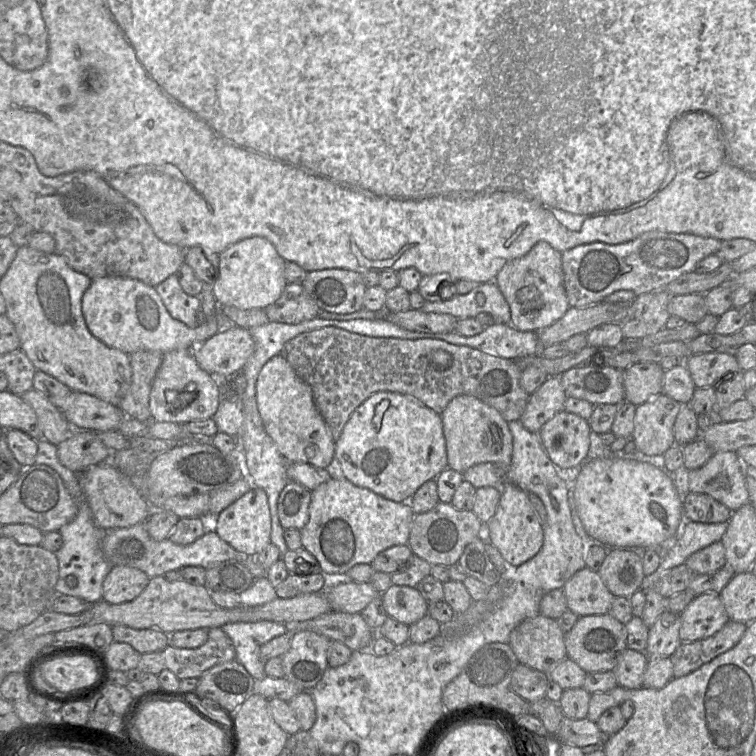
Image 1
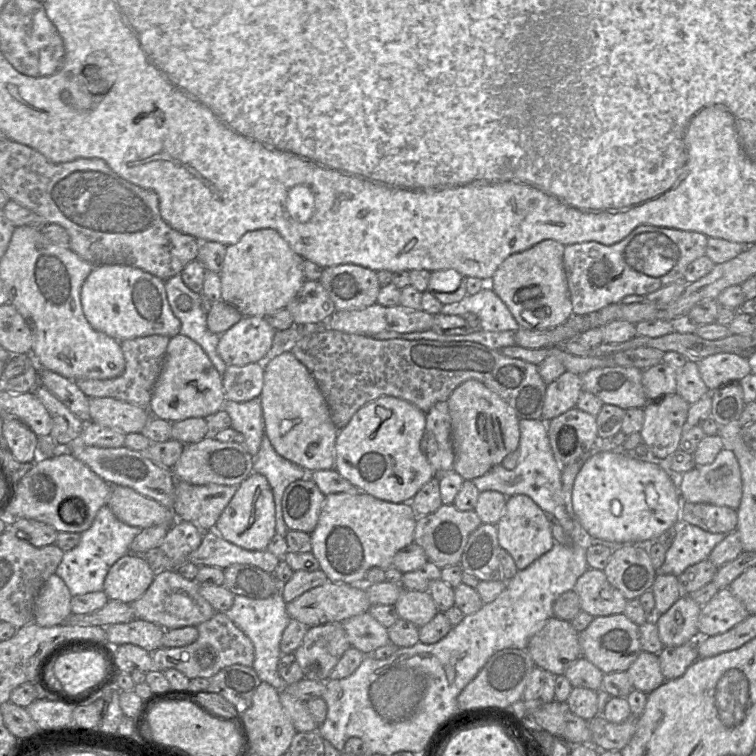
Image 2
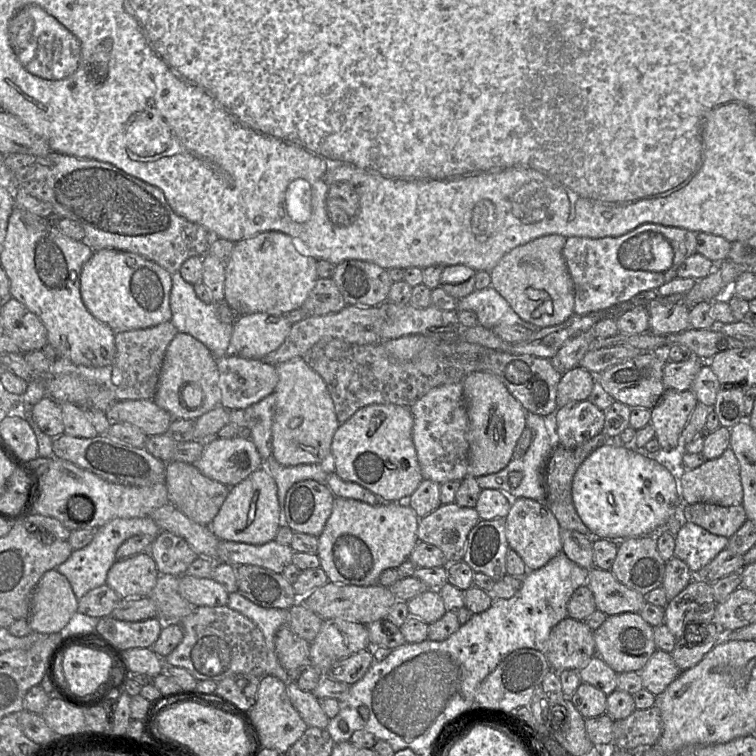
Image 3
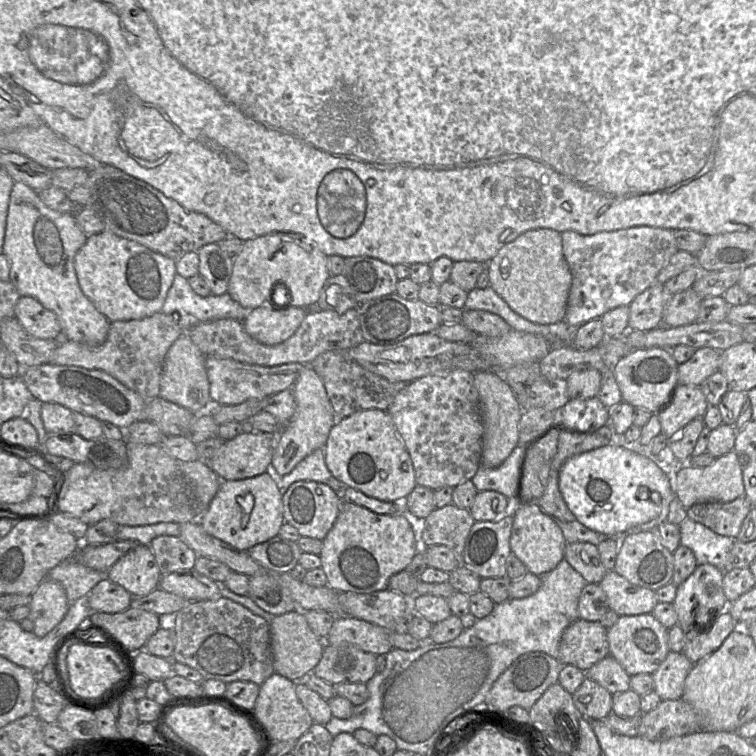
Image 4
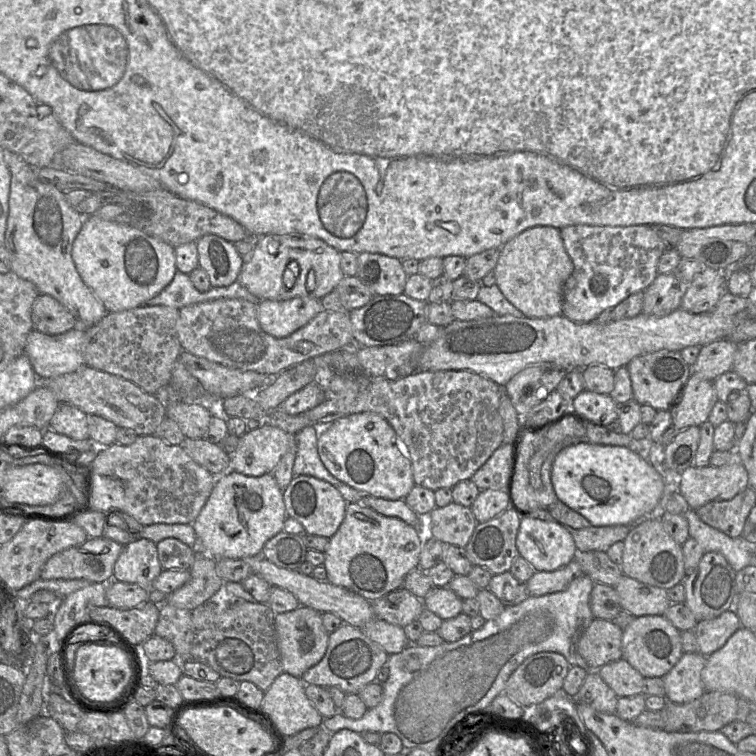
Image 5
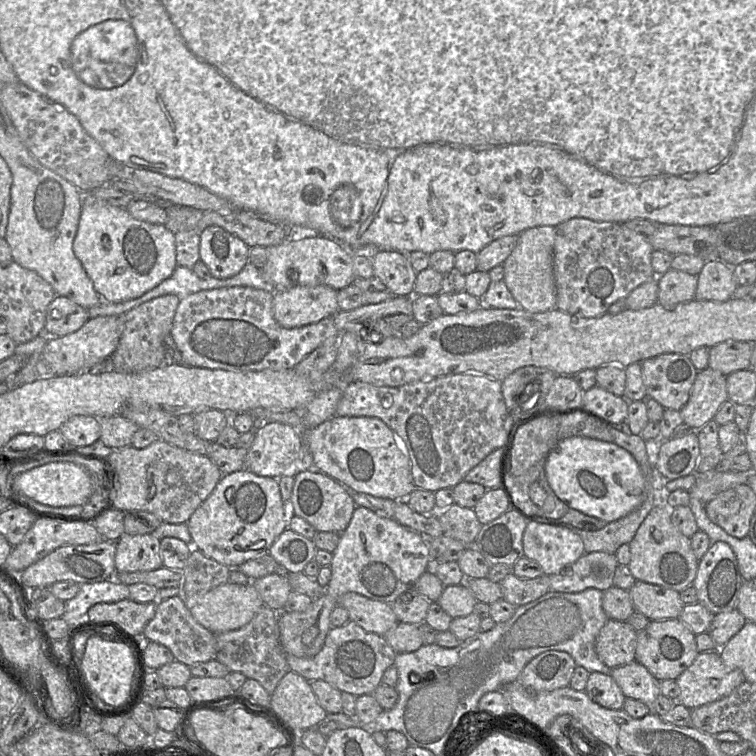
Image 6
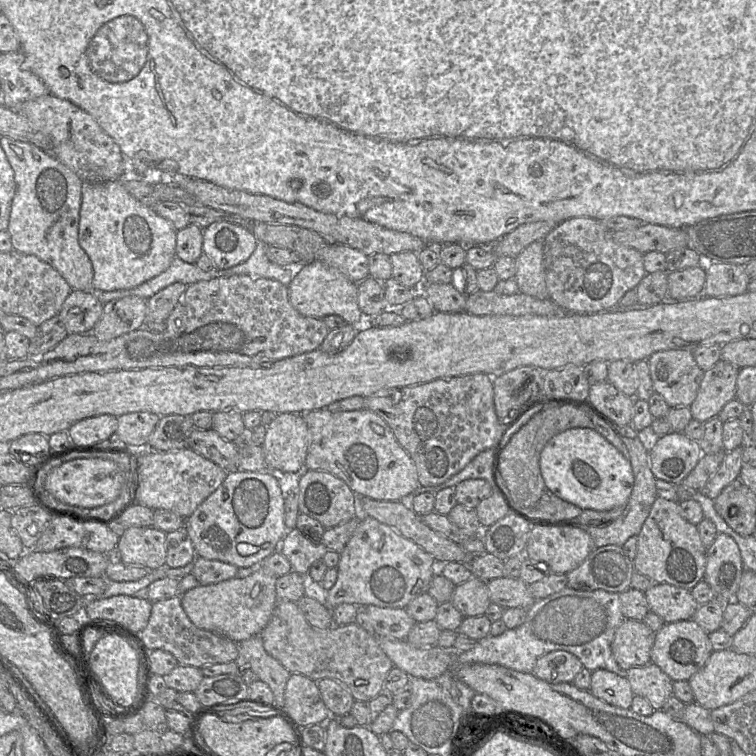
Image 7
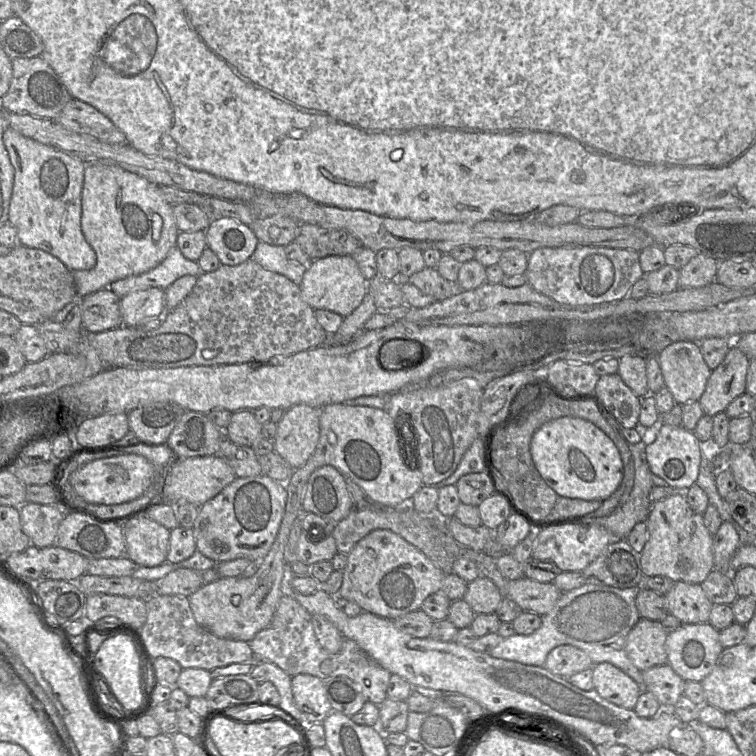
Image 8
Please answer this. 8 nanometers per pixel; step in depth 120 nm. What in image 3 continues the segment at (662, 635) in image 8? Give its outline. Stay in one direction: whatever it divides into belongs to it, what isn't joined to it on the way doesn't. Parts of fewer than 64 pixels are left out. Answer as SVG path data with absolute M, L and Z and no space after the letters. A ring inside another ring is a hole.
M566 617L551 629L544 655L556 672L579 670L596 655L593 631L585 622Z

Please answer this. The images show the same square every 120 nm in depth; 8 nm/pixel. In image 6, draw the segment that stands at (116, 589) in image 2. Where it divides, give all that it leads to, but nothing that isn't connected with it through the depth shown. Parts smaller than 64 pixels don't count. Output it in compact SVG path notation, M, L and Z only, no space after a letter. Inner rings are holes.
M151 533L123 534L116 541L117 572L151 571L163 567L160 541Z

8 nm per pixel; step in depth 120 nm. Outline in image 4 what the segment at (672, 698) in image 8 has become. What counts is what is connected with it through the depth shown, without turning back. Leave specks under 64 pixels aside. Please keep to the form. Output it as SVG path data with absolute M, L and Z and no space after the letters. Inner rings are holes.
M611 655L595 663L585 673L586 677L597 682L611 694L630 689L630 675Z

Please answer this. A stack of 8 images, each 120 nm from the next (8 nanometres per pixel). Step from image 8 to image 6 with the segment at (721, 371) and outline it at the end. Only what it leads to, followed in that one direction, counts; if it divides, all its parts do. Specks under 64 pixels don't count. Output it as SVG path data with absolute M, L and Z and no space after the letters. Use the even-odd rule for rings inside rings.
M709 367L700 370L696 374L688 401L679 410L682 420L692 429L700 429L714 419L726 400L726 376Z

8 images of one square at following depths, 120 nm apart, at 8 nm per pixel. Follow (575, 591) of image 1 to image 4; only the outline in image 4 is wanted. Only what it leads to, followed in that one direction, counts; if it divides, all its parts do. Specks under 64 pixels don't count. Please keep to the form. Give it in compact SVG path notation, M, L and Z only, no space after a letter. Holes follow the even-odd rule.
M612 570L607 571L598 584L606 594L609 609L619 616L650 614L658 603L654 590L634 585Z

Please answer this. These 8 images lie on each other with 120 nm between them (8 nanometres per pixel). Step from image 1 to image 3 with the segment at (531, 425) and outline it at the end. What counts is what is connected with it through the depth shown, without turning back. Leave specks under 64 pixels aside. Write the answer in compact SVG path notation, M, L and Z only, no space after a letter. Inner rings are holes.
M575 367L562 374L557 386L556 403L558 408L569 403L587 400L596 378L595 374L581 367Z

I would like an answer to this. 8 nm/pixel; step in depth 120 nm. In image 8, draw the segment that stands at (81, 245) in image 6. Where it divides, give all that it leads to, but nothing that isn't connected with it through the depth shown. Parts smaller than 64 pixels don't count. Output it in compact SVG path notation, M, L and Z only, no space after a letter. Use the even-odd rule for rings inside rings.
M89 163L84 170L81 195L81 231L96 254L96 265L90 270L71 271L78 298L108 287L111 283L140 275L158 266L176 246L179 230L172 205L166 202L159 186L113 163Z

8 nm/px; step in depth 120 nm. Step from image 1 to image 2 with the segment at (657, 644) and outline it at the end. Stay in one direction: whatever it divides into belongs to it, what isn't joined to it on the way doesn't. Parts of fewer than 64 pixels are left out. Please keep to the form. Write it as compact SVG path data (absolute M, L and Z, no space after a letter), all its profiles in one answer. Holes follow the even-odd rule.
M688 595L681 596L666 612L657 614L655 624L664 647L683 645L697 639L701 607Z

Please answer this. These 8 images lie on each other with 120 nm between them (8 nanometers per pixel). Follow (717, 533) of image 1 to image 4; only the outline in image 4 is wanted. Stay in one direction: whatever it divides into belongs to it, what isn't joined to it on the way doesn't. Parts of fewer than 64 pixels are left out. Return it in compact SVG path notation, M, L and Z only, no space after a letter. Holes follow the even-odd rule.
M690 518L680 524L680 544L692 550L697 565L712 564L725 571L727 555L736 538L715 533L708 527Z

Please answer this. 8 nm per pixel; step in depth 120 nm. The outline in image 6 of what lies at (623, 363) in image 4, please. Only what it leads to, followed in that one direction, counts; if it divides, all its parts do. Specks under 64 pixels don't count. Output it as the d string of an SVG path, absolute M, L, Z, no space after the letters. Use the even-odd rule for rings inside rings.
M679 353L662 354L641 362L642 380L646 398L653 398L665 409L680 410L688 401L697 369L688 355Z

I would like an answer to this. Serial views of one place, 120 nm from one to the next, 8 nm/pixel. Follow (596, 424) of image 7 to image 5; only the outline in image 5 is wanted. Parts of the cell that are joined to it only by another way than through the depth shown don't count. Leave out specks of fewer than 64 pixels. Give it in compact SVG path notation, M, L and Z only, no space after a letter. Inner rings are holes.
M565 417L540 433L526 433L520 446L512 486L512 499L515 505L521 509L548 510L552 504L557 502L559 499L551 483L553 460L563 448L581 442L587 442L586 424L572 417Z

